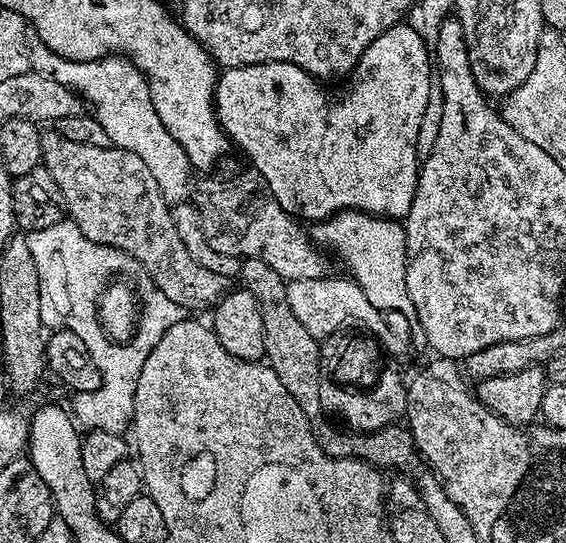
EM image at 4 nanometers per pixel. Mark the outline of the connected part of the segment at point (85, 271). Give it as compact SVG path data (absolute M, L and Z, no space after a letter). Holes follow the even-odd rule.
M72 221L51 224L51 228L28 231L31 256L35 256L35 268L39 268L39 308L46 327L64 327L75 332L87 348L91 360L101 373L101 386L95 392L73 394L71 413L86 431L106 430L121 434L132 423L135 384L139 384L139 372L143 372L143 360L151 356L151 348L163 340L163 332L171 324L186 321L187 311L175 304L142 272L141 266L130 254L124 254L110 246L95 246L84 238ZM119 274L138 274L136 297L140 302L140 318L133 338L124 344L113 342L105 334L97 318L98 297Z

